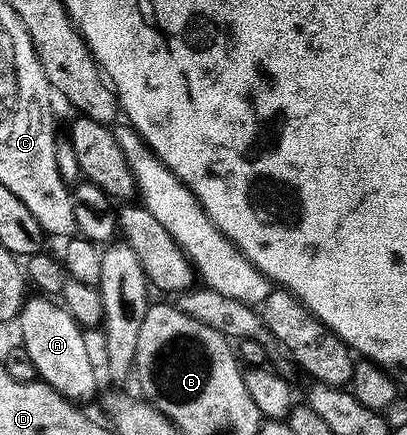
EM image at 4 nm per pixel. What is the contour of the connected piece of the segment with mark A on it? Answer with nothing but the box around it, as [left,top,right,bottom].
[17,295,98,403]

